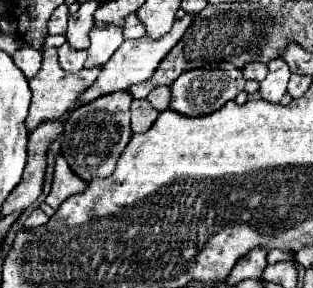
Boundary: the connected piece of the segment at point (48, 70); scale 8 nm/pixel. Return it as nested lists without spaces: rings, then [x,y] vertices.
[[[58,48],[44,50],[42,70],[28,82],[30,92],[32,92],[32,102],[30,102],[30,112],[26,118],[26,128],[32,132],[42,122],[56,120],[56,118],[64,116],[68,110],[72,110],[76,106],[76,102],[80,100],[80,96],[90,88],[90,84],[94,84],[94,80],[98,78],[100,72],[102,72],[102,66],[94,66],[94,68],[82,68],[78,74],[70,74],[70,72],[62,70],[62,66],[58,62]]]

